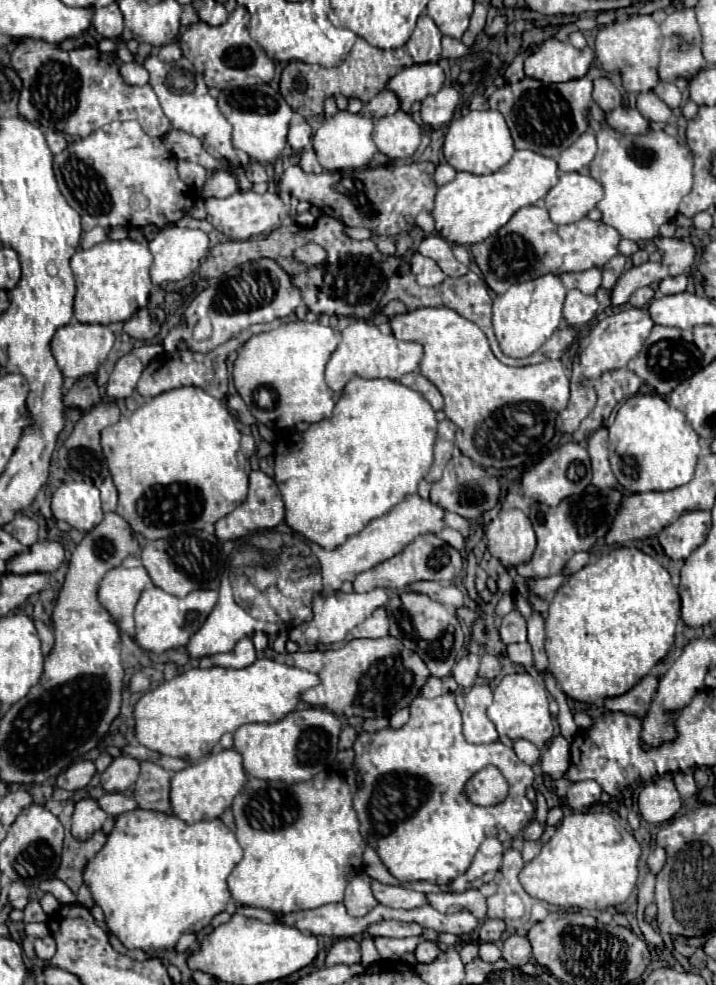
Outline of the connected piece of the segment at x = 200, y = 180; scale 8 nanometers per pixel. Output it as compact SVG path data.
M177 160L177 172L179 172L179 178L193 188L201 188L205 180L211 176L203 166L193 164L189 160Z

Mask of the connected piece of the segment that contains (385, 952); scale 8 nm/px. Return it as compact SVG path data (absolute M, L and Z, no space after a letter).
M421 936L411 938L375 938L375 948L385 960L399 960L403 954L413 952L421 944Z

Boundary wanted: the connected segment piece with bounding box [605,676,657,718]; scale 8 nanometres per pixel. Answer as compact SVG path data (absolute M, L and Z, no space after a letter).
M643 676L641 682L637 686L633 686L629 692L615 696L615 698L607 698L605 708L613 710L613 712L625 712L625 714L643 718L655 696L655 690L657 690L657 678Z

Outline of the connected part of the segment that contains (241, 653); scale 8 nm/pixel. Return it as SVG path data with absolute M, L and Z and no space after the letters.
M243 638L237 642L235 650L227 652L227 654L215 654L211 656L213 666L223 666L223 668L247 668L251 666L251 662L255 662L255 646L251 642L251 638Z

